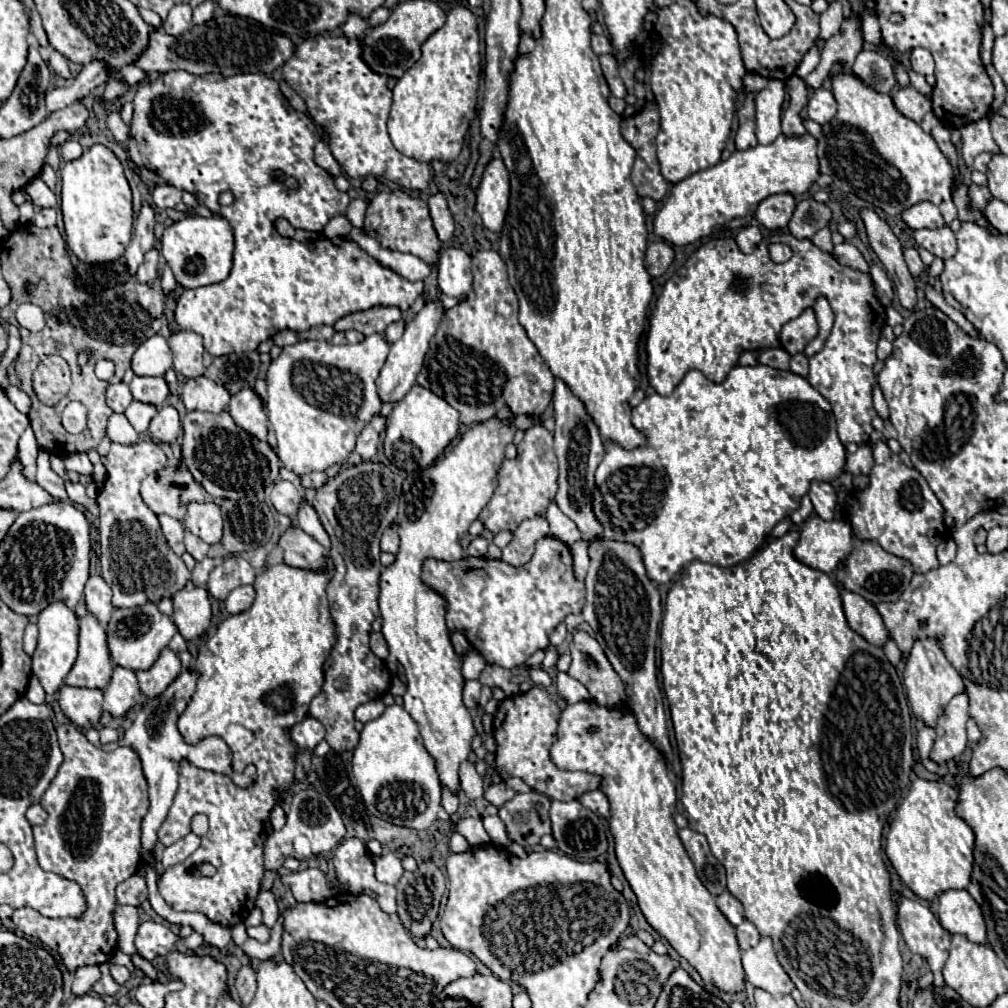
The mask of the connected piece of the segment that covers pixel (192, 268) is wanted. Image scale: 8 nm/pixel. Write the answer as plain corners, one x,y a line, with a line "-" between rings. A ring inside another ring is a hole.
187,215
181,221
175,221
171,227
165,229
161,237
161,251
169,267
173,269
177,281
187,287
195,289
201,285
213,285
227,279
231,271
231,257
233,257
233,229
223,217
201,217
201,215

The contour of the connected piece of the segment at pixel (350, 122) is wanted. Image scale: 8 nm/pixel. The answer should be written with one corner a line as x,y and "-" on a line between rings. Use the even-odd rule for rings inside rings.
323,37
303,41
283,65
283,79
305,101
311,119
331,135
331,153
349,177
387,177
407,189
425,189
429,163
419,163
399,153
387,133
391,91
383,75
373,73
361,59
359,39

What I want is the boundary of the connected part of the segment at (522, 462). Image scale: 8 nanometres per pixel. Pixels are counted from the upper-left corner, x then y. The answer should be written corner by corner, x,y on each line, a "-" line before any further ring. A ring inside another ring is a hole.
533,425
525,431
523,441
517,445
517,457
505,459
499,471
499,485
491,501
483,507
479,521
493,535
499,531
515,531
523,519
535,519
535,515
545,515
551,501
557,495
559,467
553,451
553,435
543,425

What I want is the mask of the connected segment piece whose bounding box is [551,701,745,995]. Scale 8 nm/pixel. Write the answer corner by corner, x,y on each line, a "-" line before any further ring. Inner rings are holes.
579,701
575,705
565,707
561,721
559,721
559,741
551,747
553,763
559,769
567,771
587,771
597,773
603,777
601,791
607,795
611,803
611,833
615,839
615,853
619,865
629,881
633,893
637,895
637,903
641,913
645,915
647,923
669,941
669,945
685,957
691,967
697,969
705,983
715,985
725,993
739,993
745,991
745,971
741,965
741,949
735,937
735,929
727,923
725,915
717,909
713,895
705,889
701,879
695,873
695,867
685,853
685,847
677,835
677,825
673,821
675,813
675,783
673,771
667,767
661,753
653,747
653,743
639,731
633,713
625,707
621,709
605,709
593,701
-
589,727
597,727
597,733
589,733

